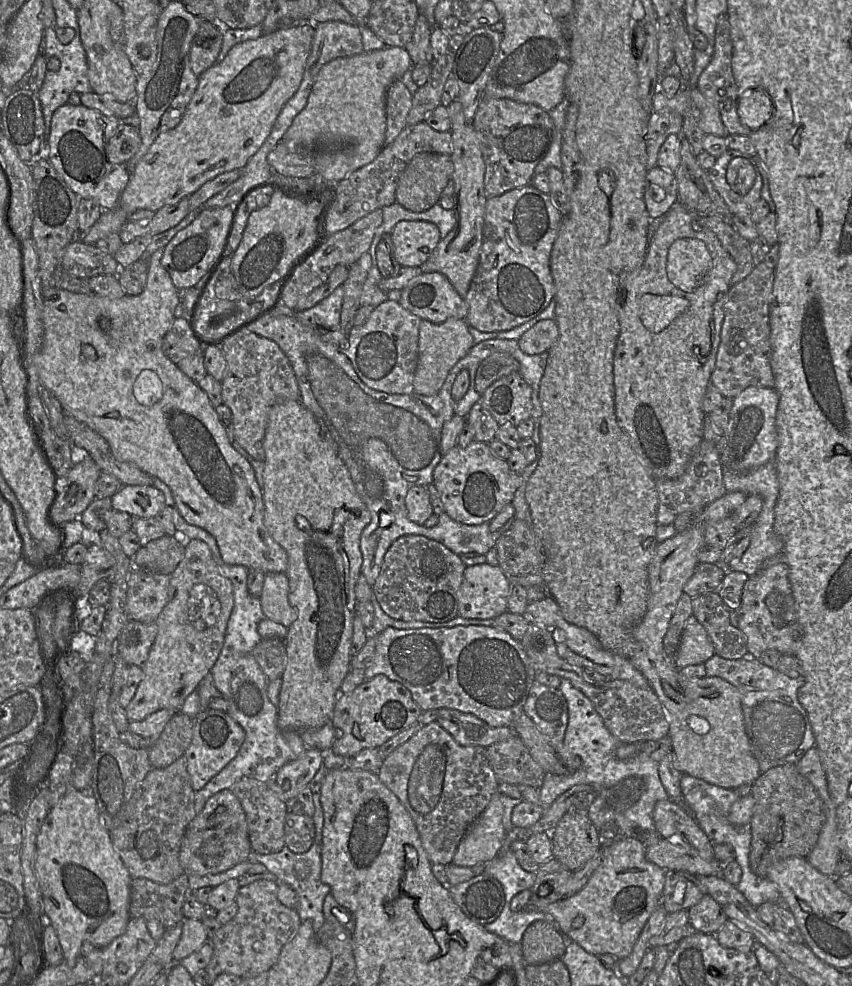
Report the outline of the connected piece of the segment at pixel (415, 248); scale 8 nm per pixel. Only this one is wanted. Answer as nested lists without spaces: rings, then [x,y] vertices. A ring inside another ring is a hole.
[[[400,221],[390,233],[396,261],[403,267],[420,267],[441,240],[437,225],[428,221]]]

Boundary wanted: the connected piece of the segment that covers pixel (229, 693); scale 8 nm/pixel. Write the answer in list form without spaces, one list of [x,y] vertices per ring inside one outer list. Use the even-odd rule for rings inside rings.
[[[173,507],[173,522],[177,534],[185,535],[186,540],[198,539],[208,545],[220,572],[231,581],[234,597],[223,647],[210,673],[215,687],[229,703],[226,713],[244,729],[245,740],[236,757],[214,776],[205,787],[195,792],[195,811],[198,814],[211,796],[222,790],[231,789],[244,776],[261,781],[274,778],[277,771],[285,763],[302,756],[307,746],[304,744],[300,732],[283,731],[278,728],[277,707],[269,700],[267,694],[269,680],[253,655],[255,646],[262,640],[257,631],[257,626],[266,617],[261,608],[260,597],[252,596],[247,589],[249,569],[241,565],[224,563],[215,538],[206,530],[188,524],[175,507]]]

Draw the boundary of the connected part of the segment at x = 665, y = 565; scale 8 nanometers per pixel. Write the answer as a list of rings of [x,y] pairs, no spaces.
[[[727,492],[709,504],[692,526],[658,544],[648,571],[647,610],[633,630],[632,655],[628,658],[648,680],[667,713],[675,768],[682,774],[727,789],[752,785],[761,774],[747,736],[741,695],[732,684],[720,677],[684,676],[665,653],[663,638],[684,585],[699,564],[698,554],[706,546],[704,523],[731,516],[746,498],[743,492]]]

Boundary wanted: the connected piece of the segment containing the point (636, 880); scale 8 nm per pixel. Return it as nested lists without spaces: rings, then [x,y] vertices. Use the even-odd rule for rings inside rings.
[[[618,837],[604,843],[603,860],[581,890],[545,908],[533,908],[529,900],[526,909],[538,909],[549,914],[559,929],[588,953],[597,956],[612,954],[620,960],[630,955],[645,923],[661,905],[666,871],[646,859],[646,846],[637,837]]]

